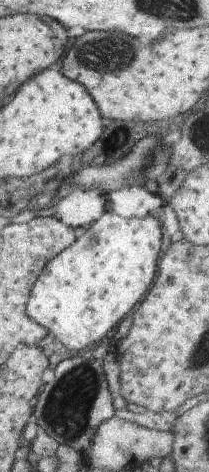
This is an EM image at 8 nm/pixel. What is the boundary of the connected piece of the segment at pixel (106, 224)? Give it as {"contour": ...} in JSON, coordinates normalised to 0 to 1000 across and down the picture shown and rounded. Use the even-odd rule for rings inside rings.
{"contour":[[[502,447],[383,506],[220,557],[144,612],[124,667],[211,689],[325,744],[459,733],[708,617],[775,515],[766,483],[770,464],[732,456],[589,462]]]}

